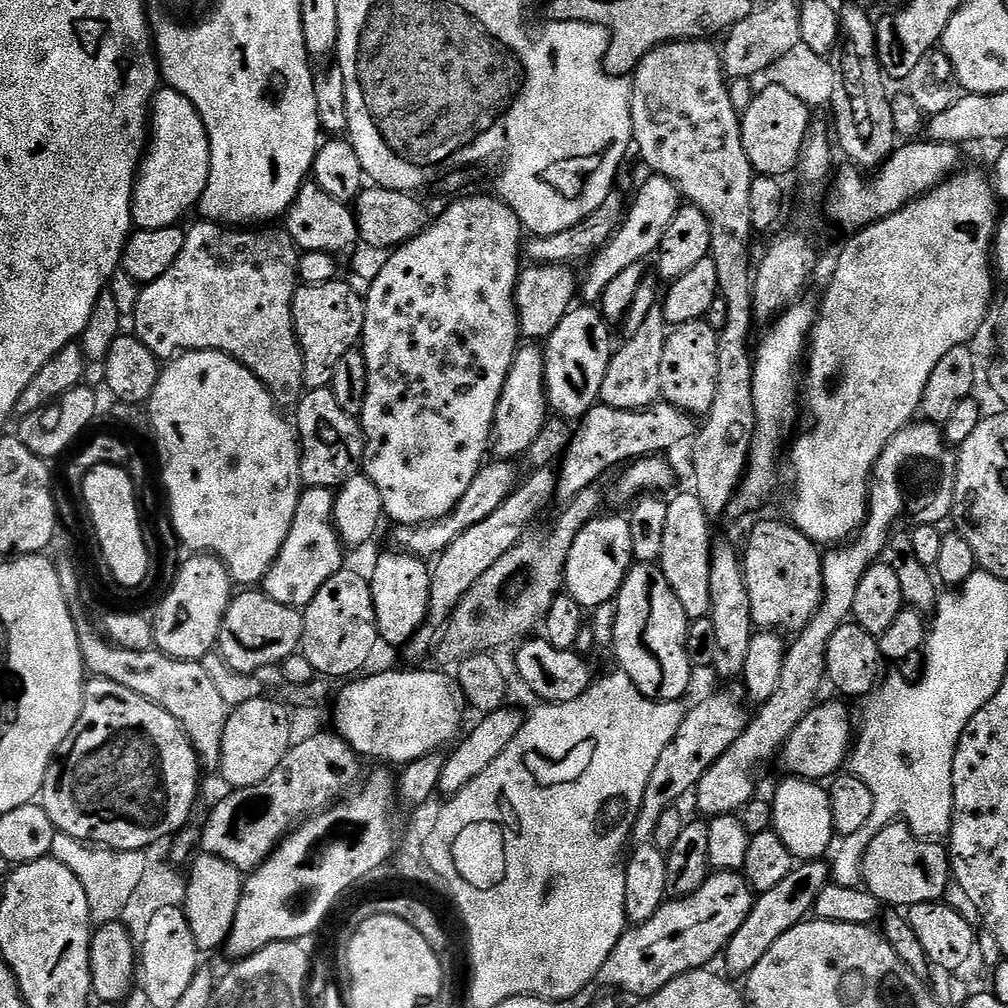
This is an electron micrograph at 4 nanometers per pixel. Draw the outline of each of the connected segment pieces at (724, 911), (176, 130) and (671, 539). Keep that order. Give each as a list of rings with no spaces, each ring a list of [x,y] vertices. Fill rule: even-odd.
[[[713,871],[694,894],[680,900],[669,899],[646,923],[629,927],[614,946],[610,958],[606,958],[599,983],[608,988],[621,988],[635,998],[647,998],[674,978],[711,965],[708,963],[723,953],[738,926],[746,922],[753,899],[752,888],[739,871]]]
[[[167,86],[161,87],[153,100],[150,113],[150,137],[144,159],[137,172],[135,190],[132,192],[132,221],[139,230],[154,230],[177,225],[180,218],[199,203],[209,181],[211,148],[208,129],[201,120],[200,112],[181,92]]]
[[[692,490],[669,499],[667,506],[666,532],[662,534],[662,554],[658,566],[666,574],[666,582],[670,582],[670,590],[674,590],[678,602],[682,602],[682,610],[686,610],[689,621],[702,619],[712,611],[710,566],[714,540],[711,540],[708,530],[710,517],[704,503]]]

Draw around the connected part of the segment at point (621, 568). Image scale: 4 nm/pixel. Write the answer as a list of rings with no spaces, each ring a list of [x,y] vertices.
[[[597,515],[595,520],[583,524],[570,546],[564,563],[564,588],[585,610],[611,605],[624,581],[628,569],[634,563],[628,516]]]

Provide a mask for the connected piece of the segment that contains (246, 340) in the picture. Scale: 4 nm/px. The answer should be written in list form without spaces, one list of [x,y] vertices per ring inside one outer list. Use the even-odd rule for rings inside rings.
[[[199,222],[192,229],[186,232],[185,245],[182,252],[178,254],[177,260],[172,268],[166,270],[156,281],[150,281],[139,290],[140,297],[136,300],[136,329],[134,335],[145,344],[146,349],[153,352],[160,362],[167,362],[177,355],[178,350],[184,352],[225,352],[249,368],[252,373],[259,378],[268,388],[268,393],[276,399],[277,405],[295,405],[305,391],[304,379],[302,378],[302,350],[296,340],[296,332],[292,328],[292,299],[298,287],[298,277],[296,275],[296,261],[298,259],[298,249],[290,234],[283,227],[276,226],[229,226],[227,224],[213,224],[211,222]]]

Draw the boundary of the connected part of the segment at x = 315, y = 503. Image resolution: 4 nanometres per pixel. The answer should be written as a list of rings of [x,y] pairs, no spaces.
[[[305,487],[301,491],[290,534],[286,534],[286,542],[282,542],[278,558],[274,558],[262,581],[263,592],[274,598],[274,602],[303,610],[310,602],[314,602],[314,594],[322,590],[324,583],[345,567],[346,548],[336,533],[336,521],[332,519],[335,505],[333,489]]]

